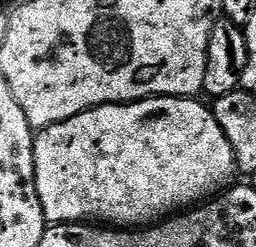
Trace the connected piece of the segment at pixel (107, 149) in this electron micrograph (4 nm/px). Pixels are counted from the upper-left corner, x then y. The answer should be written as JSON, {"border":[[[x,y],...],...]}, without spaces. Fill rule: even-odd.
{"border":[[[153,96],[150,100],[132,100],[130,104],[102,104],[99,108],[91,108],[65,122],[57,122],[42,129],[35,138],[35,185],[41,198],[42,211],[47,215],[48,221],[51,224],[98,222],[120,230],[139,230],[222,193],[232,183],[231,175],[236,175],[237,172],[233,146],[229,146],[229,138],[225,138],[225,130],[221,130],[214,111],[208,105],[206,108],[205,105],[198,104],[199,102],[198,99],[185,96]]]}

